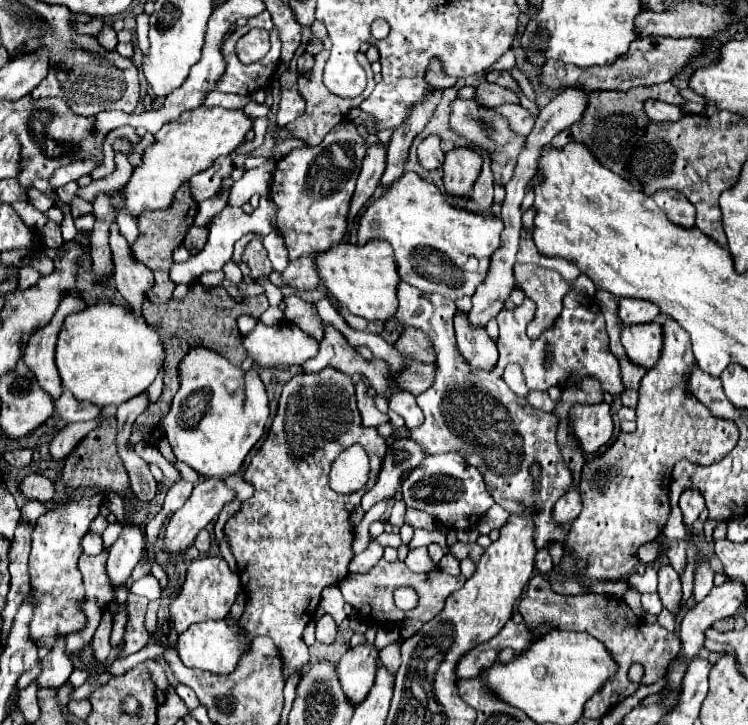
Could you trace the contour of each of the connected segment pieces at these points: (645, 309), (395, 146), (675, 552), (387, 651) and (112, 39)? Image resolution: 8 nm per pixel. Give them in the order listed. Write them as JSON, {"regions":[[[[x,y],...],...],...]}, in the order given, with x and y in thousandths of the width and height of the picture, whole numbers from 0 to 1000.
{"regions":[[[[826,412],[826,437],[832,446],[866,446],[880,437],[882,426],[874,418],[866,418],[864,412]]],[[[578,123],[578,131],[572,131],[572,142],[561,142],[561,148],[551,148],[551,159],[540,164],[535,175],[529,175],[521,197],[519,197],[519,219],[516,219],[516,236],[511,241],[511,255],[519,258],[524,250],[529,250],[540,239],[540,222],[545,217],[545,206],[551,200],[551,192],[567,178],[572,164],[578,161],[580,150],[588,142],[588,131],[594,123]]],[[[901,746],[893,752],[893,771],[896,771],[896,779],[904,782],[906,790],[914,790],[917,785],[917,757],[920,757],[920,749],[917,746]]],[[[524,887],[524,890],[513,892],[513,895],[508,898],[508,909],[513,912],[513,920],[519,920],[521,931],[529,931],[532,920],[535,920],[535,890]]],[[[139,34],[136,46],[131,48],[131,57],[134,57],[134,62],[136,62],[139,68],[152,68],[155,59],[158,59],[158,54],[155,54],[155,43],[152,43],[147,34]]]]}

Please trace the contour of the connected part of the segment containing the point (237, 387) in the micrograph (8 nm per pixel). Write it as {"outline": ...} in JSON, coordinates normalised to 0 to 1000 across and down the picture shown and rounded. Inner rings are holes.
{"outline":[[[257,479],[243,492],[238,514],[241,539],[233,545],[227,570],[217,581],[233,628],[267,655],[313,655],[324,644],[326,630],[353,600],[353,586],[361,575],[350,523],[340,509],[332,512],[332,520],[289,520],[289,492],[265,492],[265,479]],[[318,539],[324,539],[324,548],[318,548]]]}

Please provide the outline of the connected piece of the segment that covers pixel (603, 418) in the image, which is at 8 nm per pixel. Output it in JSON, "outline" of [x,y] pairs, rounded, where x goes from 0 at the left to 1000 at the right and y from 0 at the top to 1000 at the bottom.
{"outline":[[[813,556],[770,559],[762,567],[762,592],[778,611],[781,625],[794,625],[810,614],[821,597],[821,581]]]}

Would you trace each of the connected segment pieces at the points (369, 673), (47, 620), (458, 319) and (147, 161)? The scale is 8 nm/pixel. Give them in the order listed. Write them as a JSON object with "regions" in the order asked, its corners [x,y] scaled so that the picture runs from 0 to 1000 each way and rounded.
{"regions":[[[[497,887],[479,890],[457,903],[452,914],[452,937],[457,945],[457,953],[468,970],[479,972],[489,964],[492,953],[500,945],[503,931],[503,906],[505,898]]],[[[112,686],[112,688],[91,688],[88,694],[70,699],[61,710],[56,710],[43,732],[43,760],[40,760],[40,774],[37,774],[37,788],[40,788],[40,804],[43,804],[43,823],[48,826],[45,832],[45,848],[40,857],[43,879],[78,879],[88,876],[96,870],[104,870],[112,865],[112,846],[104,840],[104,829],[112,823],[112,810],[110,810],[110,793],[104,788],[104,768],[110,763],[107,757],[107,743],[118,735],[120,719],[134,708],[134,686]]],[[[612,429],[607,437],[612,481],[631,506],[652,512],[666,498],[663,473],[655,468],[647,451],[631,451],[631,446],[626,446],[623,437],[626,432],[618,432],[618,429]]],[[[262,148],[257,153],[246,153],[238,164],[222,170],[209,186],[209,194],[195,203],[190,225],[179,233],[174,252],[160,263],[166,286],[179,302],[184,302],[184,297],[193,291],[225,288],[243,252],[249,252],[257,241],[283,230],[294,214],[307,214],[307,208],[318,203],[321,194],[326,194],[326,186],[334,178],[337,164],[321,150],[310,153],[297,148]]]]}

